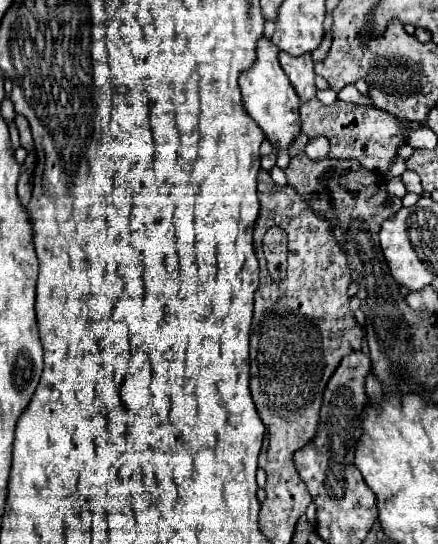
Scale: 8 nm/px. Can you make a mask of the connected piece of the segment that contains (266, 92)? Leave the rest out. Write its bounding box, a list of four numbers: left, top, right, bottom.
[239,36,301,148]

